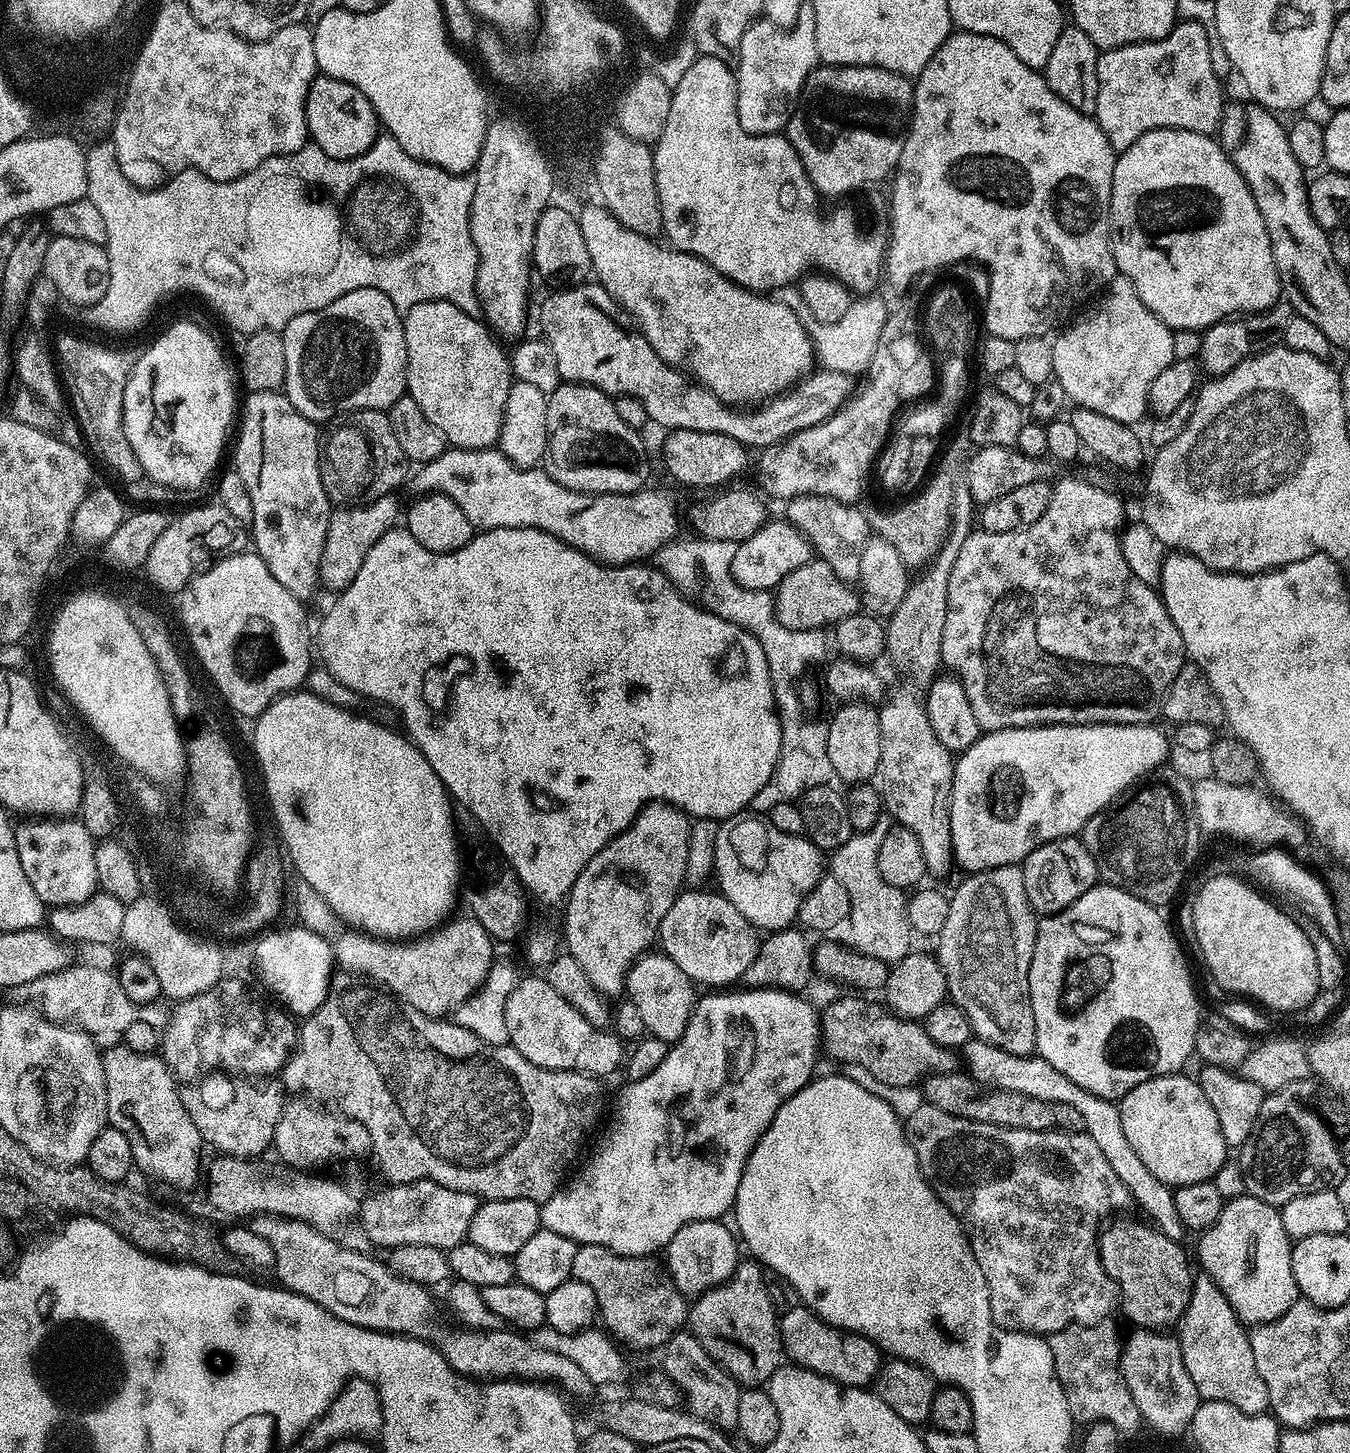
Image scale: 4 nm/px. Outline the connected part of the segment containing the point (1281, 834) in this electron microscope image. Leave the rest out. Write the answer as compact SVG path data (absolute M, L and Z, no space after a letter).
M1215 778L1195 781L1192 793L1201 829L1205 833L1217 832L1220 836L1229 836L1232 842L1245 840L1248 844L1283 846L1288 850L1297 850L1310 840L1305 825L1291 811L1281 807L1267 791L1259 792L1258 789L1256 786L1230 786Z

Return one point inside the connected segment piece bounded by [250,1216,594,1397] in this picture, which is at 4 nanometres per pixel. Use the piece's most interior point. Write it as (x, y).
(352, 1286)

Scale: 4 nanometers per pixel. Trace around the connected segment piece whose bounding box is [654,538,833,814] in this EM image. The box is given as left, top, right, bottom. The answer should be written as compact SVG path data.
M677 538L668 544L663 544L655 554L654 564L661 572L667 576L668 580L681 592L687 600L693 604L699 604L708 612L713 612L718 618L726 618L726 622L734 622L734 626L742 626L766 650L766 662L768 669L774 674L774 687L776 689L776 711L780 713L780 729L782 730L782 746L780 747L780 757L776 763L774 774L758 794L754 794L750 808L756 814L766 814L770 806L778 806L778 802L796 802L804 795L806 790L810 790L819 784L827 784L833 779L832 767L830 766L830 754L826 754L826 738L828 737L828 725L822 719L811 720L808 712L804 709L804 704L800 701L800 679L804 676L808 664L812 664L824 652L824 635L821 629L814 630L790 630L782 626L782 622L776 620L774 610L774 596L771 591L756 592L753 588L744 588L734 578L732 573L732 563L736 553L736 545L730 542L718 542L717 540L706 540L703 538L691 538L683 540Z

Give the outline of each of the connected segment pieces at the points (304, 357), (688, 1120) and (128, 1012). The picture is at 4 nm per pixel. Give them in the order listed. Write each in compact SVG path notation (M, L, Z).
M350 290L350 294L342 294L342 298L330 302L330 306L322 310L290 318L282 335L286 350L286 378L282 391L294 410L298 410L298 414L302 414L307 420L321 422L320 420L328 420L331 416L339 417L349 412L387 410L394 402L398 402L400 396L405 395L408 386L408 359L404 321L401 309L396 308L382 290Z
M741 987L740 992L732 992L736 990L712 990L709 996L701 995L696 1001L696 1006L692 1010L692 1017L688 1019L688 1025L686 1030L682 1034L682 1038L675 1041L669 1047L666 1058L662 1062L662 1066L658 1066L658 1070L654 1070L654 1074L650 1074L646 1078L641 1080L634 1080L625 1083L624 1093L620 1096L620 1101L616 1104L616 1113L612 1116L612 1129L604 1136L604 1141L600 1144L600 1149L593 1154L588 1160L588 1165L577 1174L576 1177L573 1175L571 1179L563 1185L561 1191L555 1192L548 1200L544 1201L540 1205L540 1222L543 1228L546 1230L554 1230L554 1234L562 1234L562 1238L570 1238L576 1241L577 1245L582 1244L597 1244L598 1246L606 1246L610 1250L614 1250L618 1254L623 1256L652 1256L656 1254L656 1251L667 1249L669 1242L674 1238L674 1234L678 1234L678 1230L682 1230L682 1226L686 1226L690 1222L698 1222L699 1220L718 1220L721 1219L733 1211L736 1203L736 1195L738 1194L738 1182L742 1182L742 1174L744 1173L744 1167L748 1161L748 1155L754 1150L754 1146L762 1138L762 1134L770 1126L770 1122L774 1122L774 1114L783 1106L786 1101L790 1099L794 1094L798 1094L798 1090L805 1088L809 1082L814 1078L812 1072L816 1068L816 1059L821 1059L822 1056L822 1033L820 1031L820 1017L821 1013L818 1008L815 1008L808 1000L803 1000L803 995L794 992L784 992L780 988L746 988Z
M78 964L63 968L54 974L46 974L42 978L34 978L34 982L15 989L14 996L20 999L17 1001L35 1006L44 1013L47 1020L75 1026L93 1038L123 1037L124 1031L134 1022L147 1022L150 1026L161 1030L168 1025L170 1008L167 1003L130 1002L126 990L122 990L120 977L115 971L107 972L106 969L95 968L92 964Z

